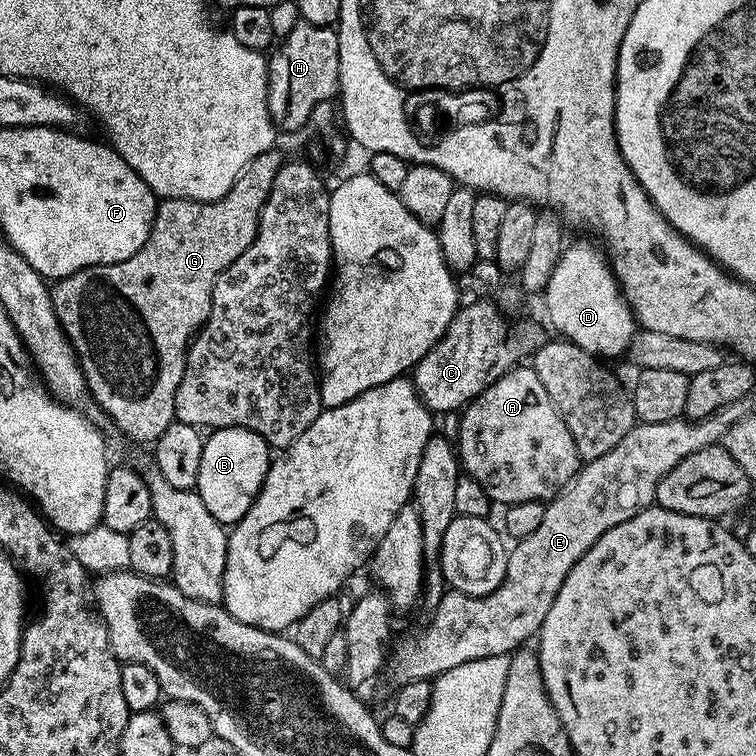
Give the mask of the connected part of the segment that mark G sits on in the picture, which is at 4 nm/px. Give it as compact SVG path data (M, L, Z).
M278 152L258 154L221 200L161 199L156 221L138 254L122 262L78 270L72 276L55 281L51 289L52 305L80 359L91 399L96 399L117 426L140 444L155 445L166 426L176 419L176 395L186 366L188 346L208 320L218 278L248 249L250 242L254 242L260 211L282 163Z

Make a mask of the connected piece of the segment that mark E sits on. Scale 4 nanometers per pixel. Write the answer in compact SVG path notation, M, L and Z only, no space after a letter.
M739 400L726 406L721 412L710 414L710 418L689 420L681 418L670 422L654 422L641 424L636 422L624 438L612 450L600 458L587 462L552 500L544 504L542 523L530 538L515 541L511 545L506 566L506 578L502 578L502 586L485 596L467 596L461 592L445 591L438 606L431 609L428 621L421 628L408 632L400 641L393 643L390 655L386 660L386 672L392 675L393 685L399 686L411 680L435 680L446 674L446 670L454 670L454 666L462 666L462 662L474 662L478 658L494 658L508 656L517 648L525 647L539 633L542 622L546 622L546 614L550 614L550 606L554 606L554 598L558 590L562 590L562 582L566 582L566 574L618 522L626 522L626 518L634 518L642 510L653 507L658 482L682 458L694 454L694 450L708 448L711 444L720 444L726 430L734 422L747 416L750 411L748 400Z

